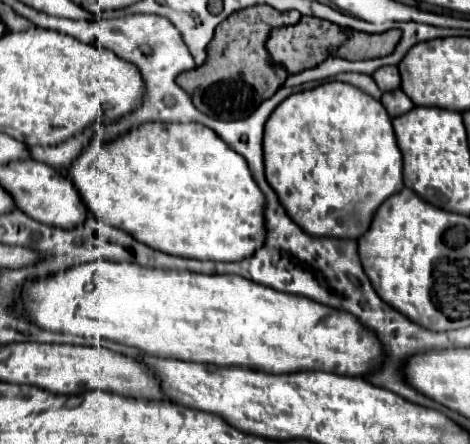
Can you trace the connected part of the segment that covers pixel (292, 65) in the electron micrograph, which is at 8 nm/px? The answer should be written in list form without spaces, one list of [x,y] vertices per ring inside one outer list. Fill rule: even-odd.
[[[302,17],[296,25],[272,31],[272,37],[268,39],[268,51],[276,63],[282,63],[288,69],[288,73],[300,73],[304,69],[312,69],[312,67],[320,65],[330,55],[344,57],[350,61],[376,59],[376,57],[390,55],[396,49],[396,45],[400,43],[400,39],[402,39],[400,29],[390,29],[380,35],[370,35],[370,33],[338,27],[324,19]],[[324,45],[328,45],[328,49],[324,49]]]

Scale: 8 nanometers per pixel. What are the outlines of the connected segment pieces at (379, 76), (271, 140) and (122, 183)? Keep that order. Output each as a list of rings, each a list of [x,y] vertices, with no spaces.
[[[392,65],[392,67],[380,67],[372,77],[374,77],[374,81],[378,83],[378,87],[380,87],[382,91],[400,89],[400,83],[402,83],[400,71],[398,71],[396,65]]]
[[[336,80],[292,93],[272,111],[264,129],[264,167],[286,213],[312,237],[358,239],[368,231],[382,201],[404,189],[402,153],[388,111],[362,89]]]
[[[200,123],[144,125],[144,129],[132,129],[128,137],[120,137],[108,145],[94,139],[72,165],[70,179],[96,219],[104,219],[112,227],[132,233],[136,241],[162,253],[200,261],[234,263],[252,257],[264,247],[268,233],[264,193],[256,185],[246,159],[230,149],[210,127]]]

